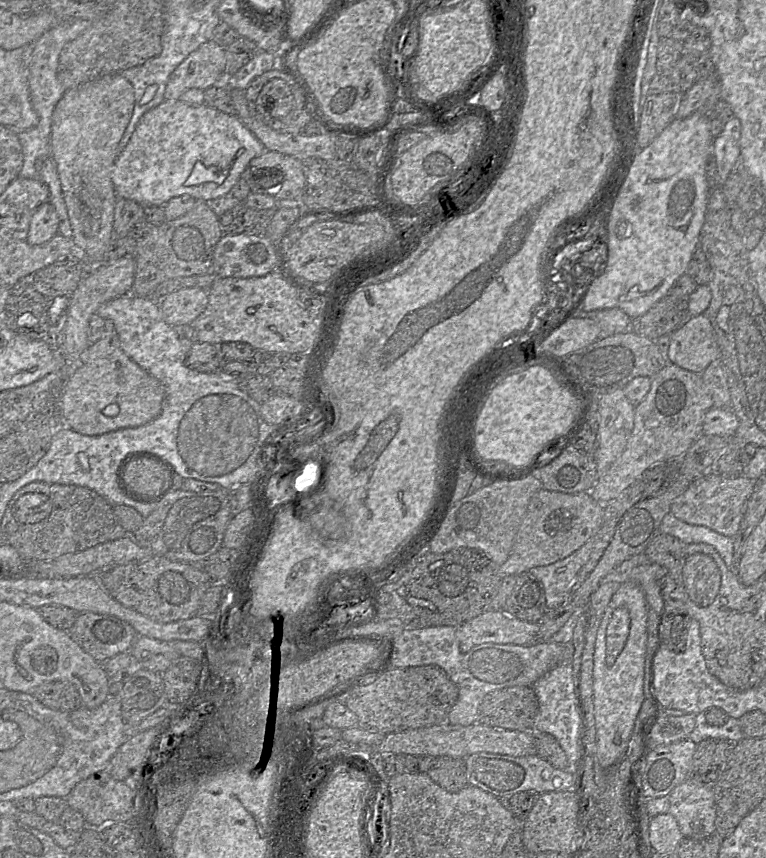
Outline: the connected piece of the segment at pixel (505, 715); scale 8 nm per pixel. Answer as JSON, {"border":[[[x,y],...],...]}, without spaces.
{"border":[[[512,686],[488,693],[478,708],[478,721],[485,725],[532,732],[538,713],[533,686]]]}

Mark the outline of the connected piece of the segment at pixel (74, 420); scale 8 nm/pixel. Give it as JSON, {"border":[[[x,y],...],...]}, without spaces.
{"border":[[[105,320],[104,336],[89,345],[65,387],[62,412],[68,427],[82,435],[98,436],[123,428],[148,424],[160,415],[164,397],[164,385],[125,354],[113,322]]]}

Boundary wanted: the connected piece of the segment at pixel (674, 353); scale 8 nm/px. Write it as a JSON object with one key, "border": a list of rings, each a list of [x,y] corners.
{"border":[[[705,314],[692,316],[686,324],[671,333],[667,356],[670,363],[697,374],[701,374],[711,362],[719,359],[720,348],[709,318]]]}

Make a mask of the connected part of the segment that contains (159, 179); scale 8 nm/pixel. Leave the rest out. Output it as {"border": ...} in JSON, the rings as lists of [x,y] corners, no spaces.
{"border":[[[165,100],[158,106],[150,109],[140,118],[128,144],[124,150],[117,156],[112,170],[112,182],[117,198],[133,200],[142,207],[146,206],[164,206],[169,200],[181,195],[189,195],[197,201],[208,201],[226,195],[233,186],[242,177],[244,170],[249,162],[264,153],[264,145],[256,136],[240,121],[235,114],[226,114],[207,105],[191,105],[178,100]]]}

